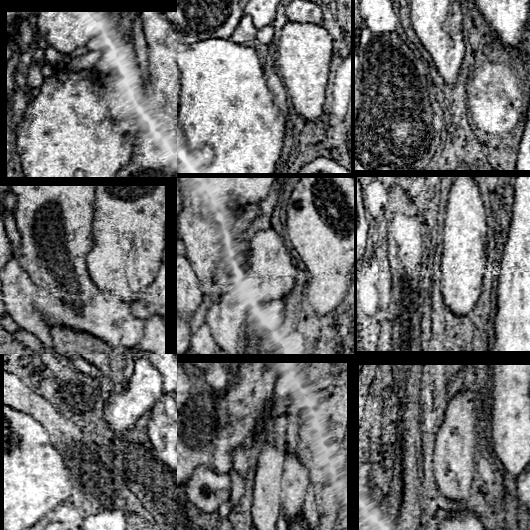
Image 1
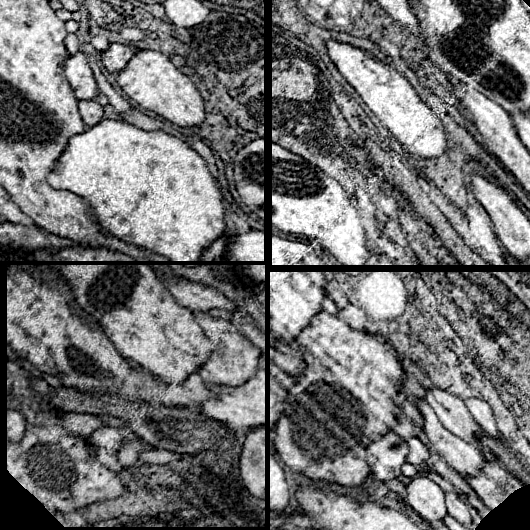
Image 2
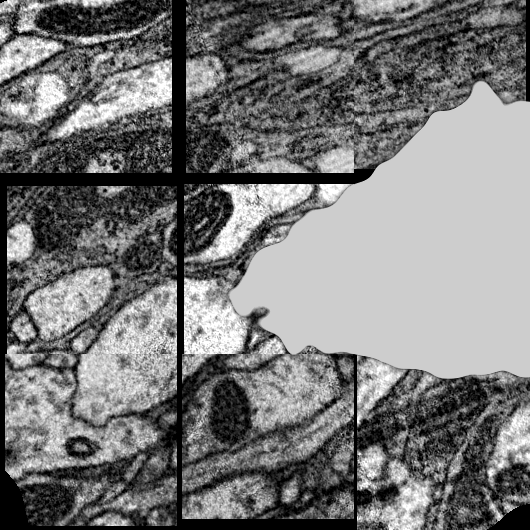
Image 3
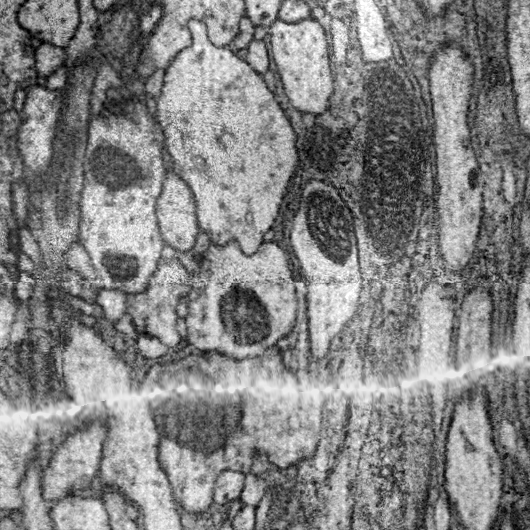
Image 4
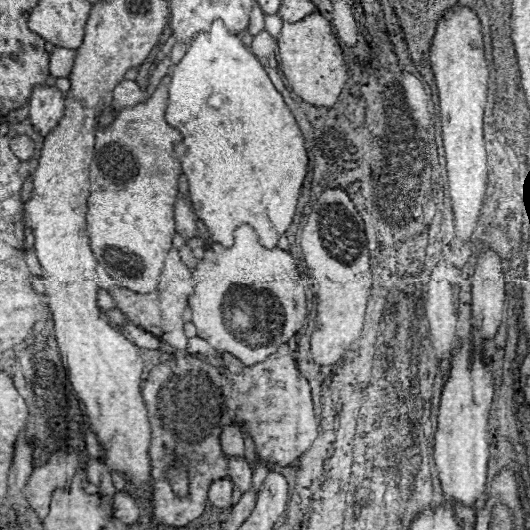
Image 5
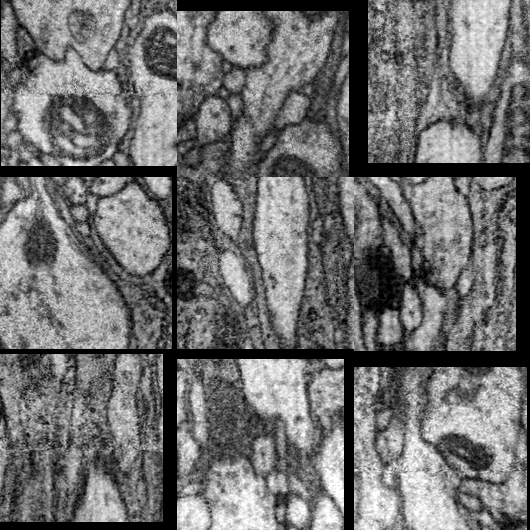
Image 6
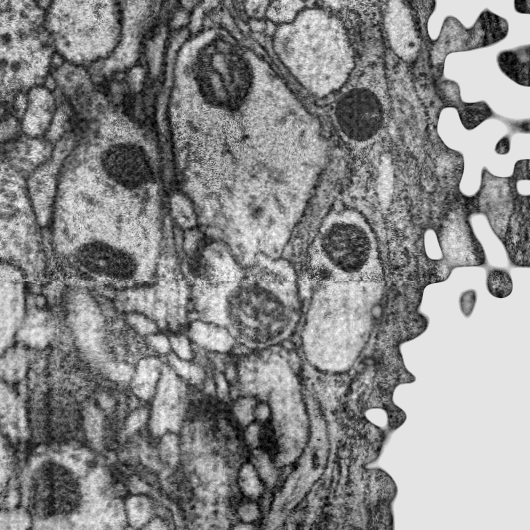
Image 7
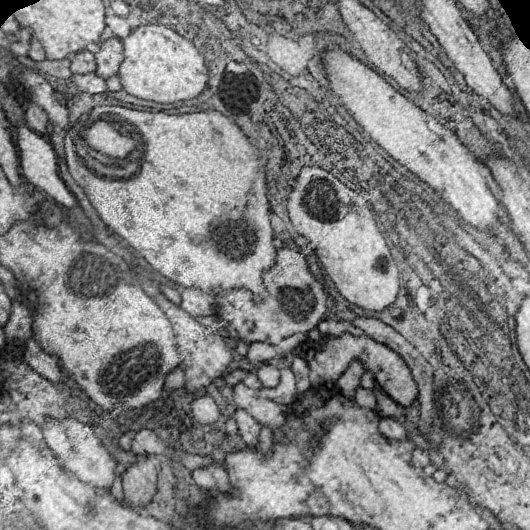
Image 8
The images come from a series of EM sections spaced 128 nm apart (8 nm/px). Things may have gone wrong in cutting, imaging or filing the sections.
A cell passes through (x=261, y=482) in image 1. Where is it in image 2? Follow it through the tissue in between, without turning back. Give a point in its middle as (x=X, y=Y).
(x=463, y=456)

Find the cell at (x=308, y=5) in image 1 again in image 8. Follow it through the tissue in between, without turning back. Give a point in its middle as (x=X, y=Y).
(x=109, y=58)

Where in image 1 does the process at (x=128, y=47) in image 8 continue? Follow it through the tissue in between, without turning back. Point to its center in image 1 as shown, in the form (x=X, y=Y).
(x=305, y=53)

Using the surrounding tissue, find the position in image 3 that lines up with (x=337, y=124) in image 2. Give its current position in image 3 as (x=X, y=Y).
(x=159, y=143)

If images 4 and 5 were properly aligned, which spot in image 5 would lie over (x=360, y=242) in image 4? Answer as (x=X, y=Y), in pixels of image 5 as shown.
(x=369, y=240)

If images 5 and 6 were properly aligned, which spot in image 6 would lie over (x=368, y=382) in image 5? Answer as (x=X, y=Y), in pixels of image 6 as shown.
(x=382, y=15)

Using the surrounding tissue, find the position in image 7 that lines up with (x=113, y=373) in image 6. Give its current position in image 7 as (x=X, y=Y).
(x=480, y=204)

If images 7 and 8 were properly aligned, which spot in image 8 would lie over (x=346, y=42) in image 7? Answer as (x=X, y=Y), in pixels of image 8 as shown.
(x=182, y=43)

